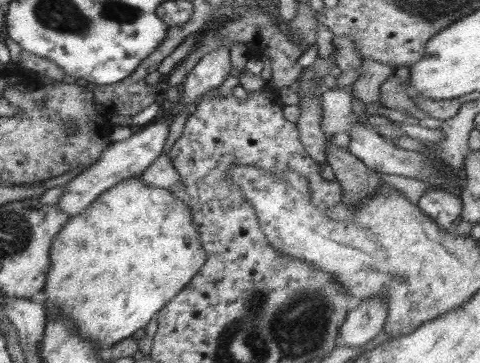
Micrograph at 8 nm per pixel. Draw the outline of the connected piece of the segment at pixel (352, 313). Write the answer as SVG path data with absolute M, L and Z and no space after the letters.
M378 297L362 299L357 307L350 310L340 325L338 345L363 347L370 339L382 332L386 319L384 303Z

